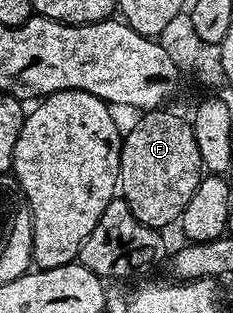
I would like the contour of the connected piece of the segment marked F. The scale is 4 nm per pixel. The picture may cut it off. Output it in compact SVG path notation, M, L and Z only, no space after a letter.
M147 110L136 127L125 132L118 170L121 198L125 199L128 209L132 209L136 221L155 229L166 229L169 223L177 224L181 220L184 205L188 205L192 193L196 193L196 185L200 185L204 174L193 126L187 120L185 123L180 116L166 110Z

